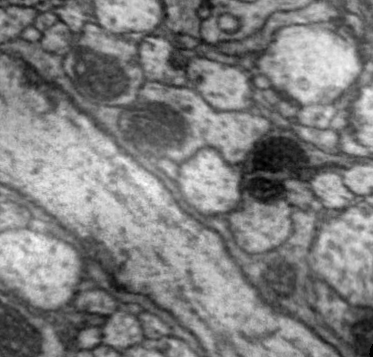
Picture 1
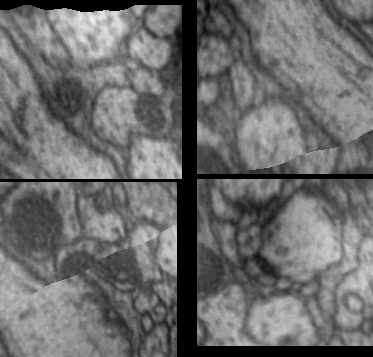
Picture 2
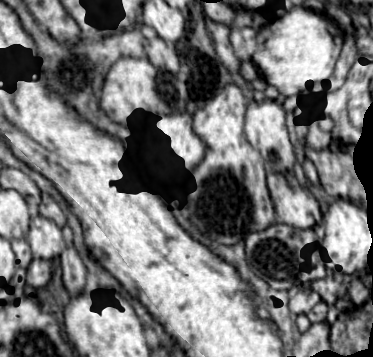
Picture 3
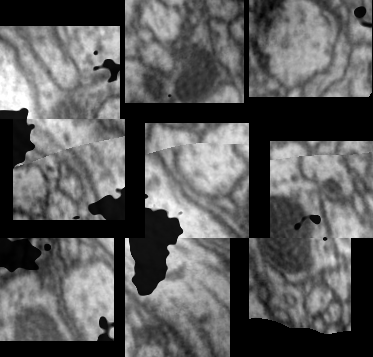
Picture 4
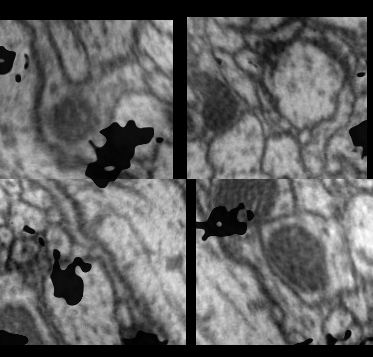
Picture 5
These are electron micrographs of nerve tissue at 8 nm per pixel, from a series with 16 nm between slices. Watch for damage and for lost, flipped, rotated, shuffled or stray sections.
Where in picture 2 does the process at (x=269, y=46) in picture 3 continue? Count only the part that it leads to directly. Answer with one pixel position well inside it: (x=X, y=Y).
(x=303, y=237)

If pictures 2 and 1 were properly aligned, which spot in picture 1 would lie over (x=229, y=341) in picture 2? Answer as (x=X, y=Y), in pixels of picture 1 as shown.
(x=206, y=122)

